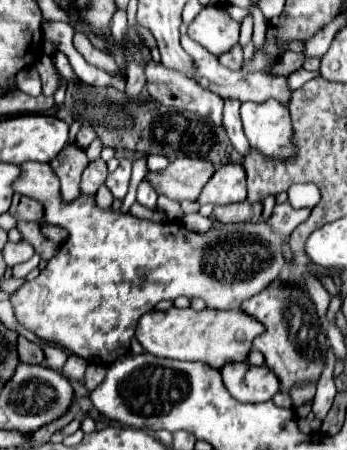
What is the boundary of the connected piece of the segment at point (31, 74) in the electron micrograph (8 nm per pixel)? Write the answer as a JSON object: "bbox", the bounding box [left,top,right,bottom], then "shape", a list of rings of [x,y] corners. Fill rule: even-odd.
{"bbox":[16,66,42,97],"shape":[[[34,66],[22,69],[16,75],[17,87],[24,93],[36,97],[42,94],[42,85],[39,74]]]}

